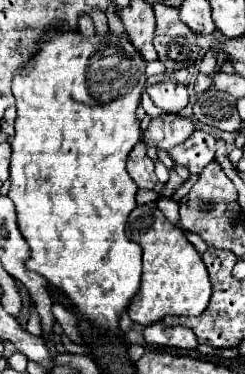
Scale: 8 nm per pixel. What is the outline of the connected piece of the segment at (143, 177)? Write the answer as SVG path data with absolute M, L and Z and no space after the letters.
M138 143L132 149L132 153L128 155L126 171L136 181L136 185L142 189L152 189L158 181L154 175L154 163L147 155L147 148L144 147L144 143Z

